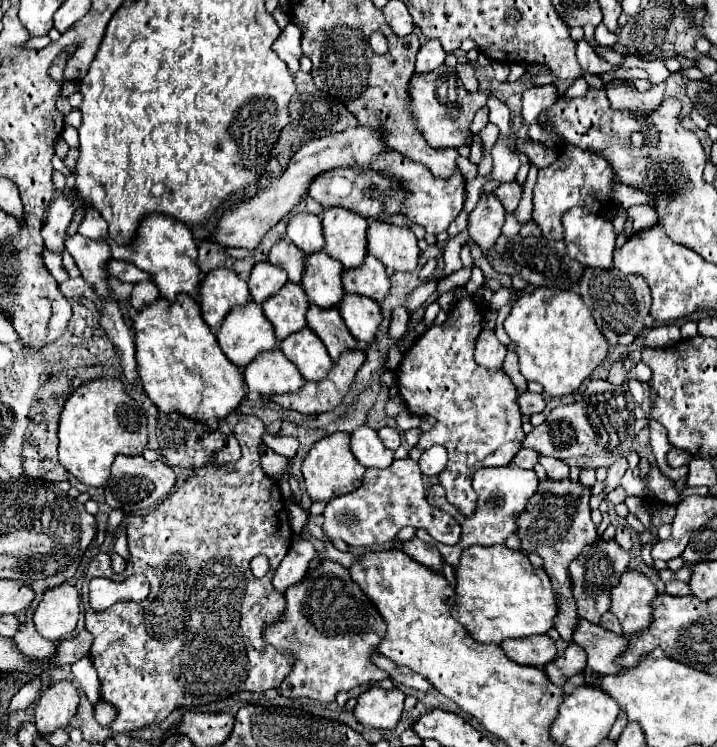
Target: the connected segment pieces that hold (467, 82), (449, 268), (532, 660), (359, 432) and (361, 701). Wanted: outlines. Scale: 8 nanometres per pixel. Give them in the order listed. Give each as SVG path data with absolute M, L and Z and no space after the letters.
M467 61L459 62L455 68L456 72L458 72L458 77L462 80L466 90L469 92L477 92L479 84L473 66Z
M462 230L458 236L454 236L454 238L450 238L450 240L446 242L446 248L444 248L444 262L446 262L444 274L446 274L446 276L462 268L460 250L462 250L462 246L468 242L468 236L470 236L470 234L468 234L466 230Z
M528 636L522 640L506 640L502 644L502 650L510 660L536 668L544 668L544 664L556 658L556 646L550 636Z
M360 426L352 432L350 448L356 456L356 460L366 466L366 468L386 468L388 464L394 462L394 452L388 450L378 434L370 430L368 426Z
M370 688L358 696L358 704L354 708L354 716L358 722L378 730L394 730L404 704L402 690L384 690Z

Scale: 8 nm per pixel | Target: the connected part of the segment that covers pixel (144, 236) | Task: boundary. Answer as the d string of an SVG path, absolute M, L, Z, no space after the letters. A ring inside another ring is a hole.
M152 214L142 220L142 226L138 228L138 236L130 246L118 246L112 250L114 258L132 262L140 270L148 272L152 276L152 282L160 290L160 298L174 302L178 294L188 294L198 298L200 282L202 282L202 270L198 268L198 248L192 238L192 232L178 220L164 216L164 214Z

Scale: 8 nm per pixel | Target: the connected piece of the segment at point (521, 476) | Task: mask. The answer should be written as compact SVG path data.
M512 464L510 466L504 466L504 468L480 468L474 478L474 490L478 494L478 504L476 504L476 512L472 516L462 516L462 512L458 512L458 508L454 508L448 500L446 500L446 494L444 494L444 488L440 484L434 484L430 486L428 490L428 502L438 508L438 510L444 510L448 512L452 518L458 520L458 524L462 526L462 538L456 546L444 546L440 542L436 542L428 532L416 532L416 536L432 546L436 546L442 554L442 558L452 566L452 568L458 568L458 560L462 556L462 552L470 546L494 546L494 544L504 544L508 536L516 534L518 532L518 516L526 510L526 504L530 500L530 496L534 496L534 492L538 490L538 484L540 484L540 478L536 476L534 470L522 470L522 468L514 468Z

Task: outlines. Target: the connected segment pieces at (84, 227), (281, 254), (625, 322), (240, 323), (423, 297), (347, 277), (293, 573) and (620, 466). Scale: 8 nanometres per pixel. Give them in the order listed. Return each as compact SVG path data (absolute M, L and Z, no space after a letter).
M88 208L88 210L86 210L86 218L84 218L84 222L80 224L78 232L80 232L82 236L92 238L92 240L96 240L96 238L106 238L106 240L108 240L106 220L102 220L102 216L100 216L94 208Z
M280 240L274 244L274 248L270 250L270 258L268 262L274 266L280 266L288 272L288 280L290 282L300 282L304 276L304 264L306 254L302 254L294 244L290 244L290 240Z
M586 268L578 286L584 304L592 310L596 324L602 328L602 332L606 334L612 346L628 346L644 330L644 318L648 316L648 308L650 308L650 290L642 276L638 274L626 276L618 272L618 268L610 268L610 270Z
M246 304L244 308L234 308L220 326L218 344L226 358L238 368L246 368L258 354L276 350L278 340L274 328L262 312L260 304Z
M432 280L432 282L426 282L426 284L418 286L418 288L408 296L408 304L406 304L408 312L416 310L422 302L426 302L426 300L434 294L434 290L436 290L436 280Z
M366 256L366 262L358 268L344 270L344 288L348 294L368 296L376 302L382 302L390 292L390 276L386 266L372 256Z
M300 540L296 544L290 546L286 558L280 562L280 566L276 568L276 574L274 574L274 588L284 594L288 586L292 584L298 584L304 576L306 576L306 570L308 570L308 564L310 560L316 556L316 550L314 546L308 542L308 540Z
M620 458L618 462L614 462L614 464L608 468L608 478L606 478L606 482L604 482L604 492L610 492L610 490L618 488L622 476L626 474L626 470L628 470L628 462L626 462L624 458Z

